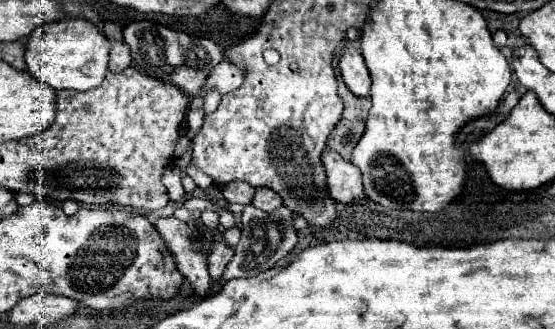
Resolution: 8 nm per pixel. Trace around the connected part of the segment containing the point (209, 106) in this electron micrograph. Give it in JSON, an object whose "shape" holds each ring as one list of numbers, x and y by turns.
{"shape":[[205,91,205,93,203,93,204,112,211,113,211,111,215,111,220,101,221,93,219,93,219,91]]}

